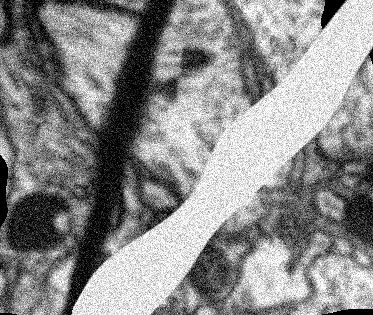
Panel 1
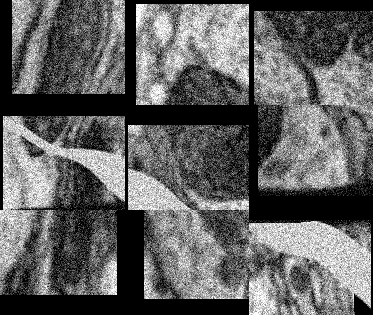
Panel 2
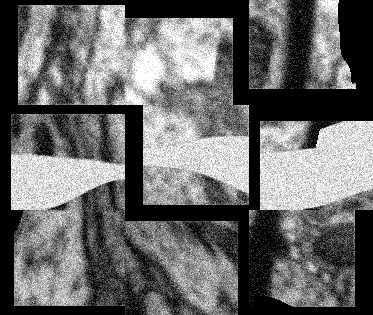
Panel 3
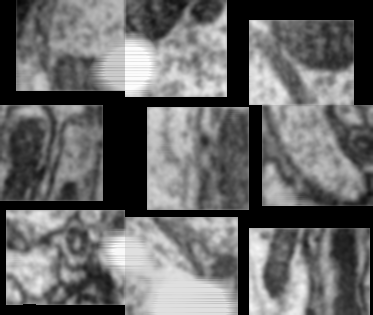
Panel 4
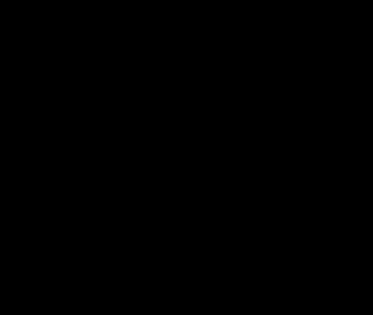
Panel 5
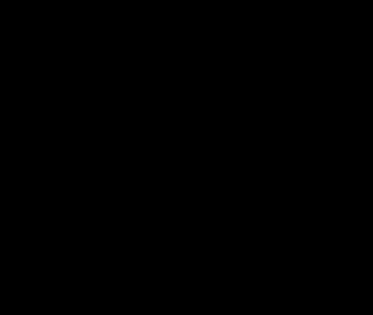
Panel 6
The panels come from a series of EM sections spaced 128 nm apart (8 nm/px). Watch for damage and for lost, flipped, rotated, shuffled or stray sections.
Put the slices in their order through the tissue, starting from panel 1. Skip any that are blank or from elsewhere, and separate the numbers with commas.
1, 3, 4, 2

